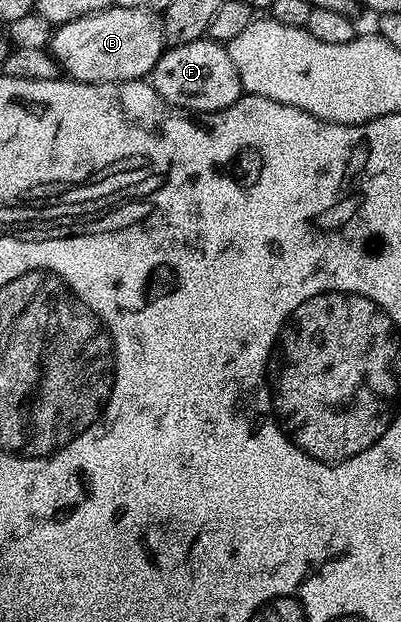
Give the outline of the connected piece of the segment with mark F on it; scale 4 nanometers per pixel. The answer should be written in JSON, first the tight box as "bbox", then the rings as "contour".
{"bbox":[149,37,245,111],"contour":[[[210,37],[168,46],[151,70],[149,82],[166,103],[186,111],[224,111],[245,94],[233,57],[224,44]]]}

